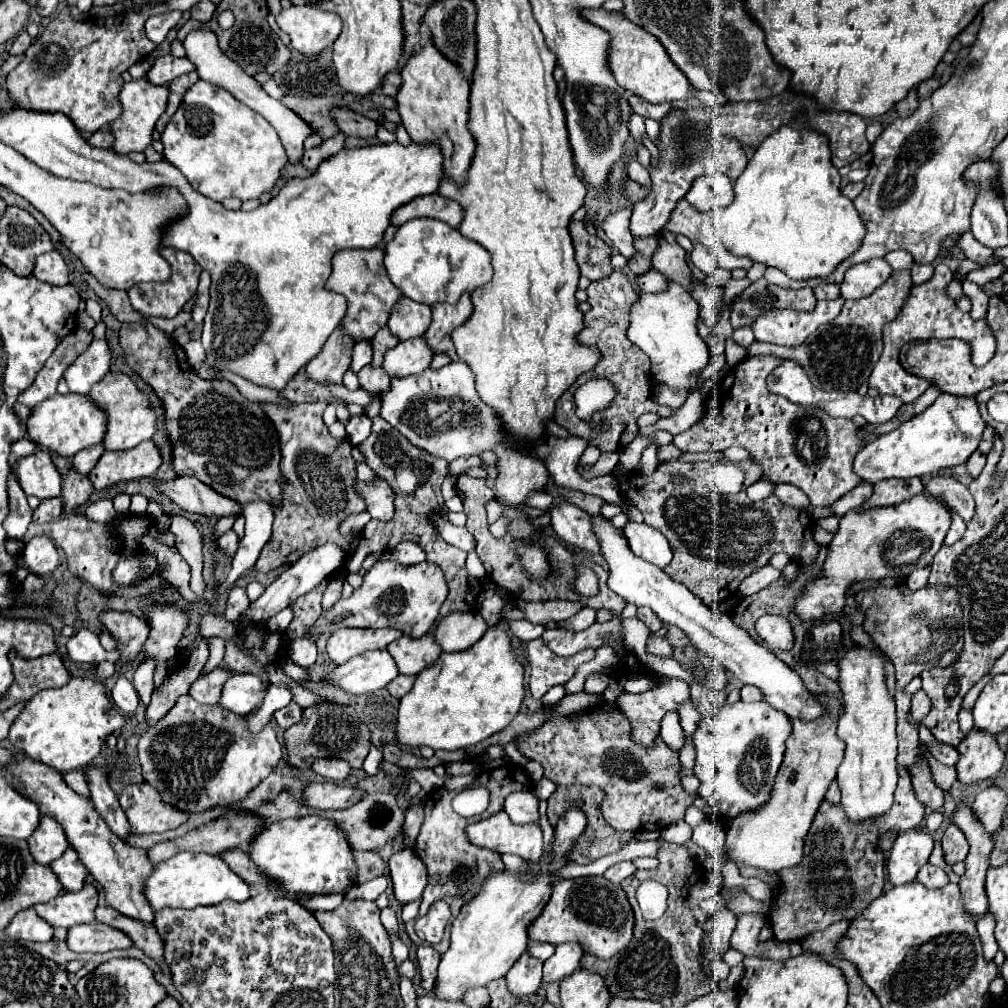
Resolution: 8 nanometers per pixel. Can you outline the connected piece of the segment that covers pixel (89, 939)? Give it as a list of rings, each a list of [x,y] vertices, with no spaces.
[[[98,921],[68,929],[66,943],[76,953],[106,953],[112,949],[128,949],[132,945],[126,933]]]

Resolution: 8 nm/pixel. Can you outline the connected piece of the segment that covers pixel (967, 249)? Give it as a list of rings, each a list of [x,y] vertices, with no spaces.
[[[964,233],[964,235],[960,237],[958,247],[960,247],[960,249],[966,253],[966,257],[968,257],[970,261],[974,261],[976,265],[994,265],[994,263],[1000,263],[1000,261],[1002,261],[1002,259],[994,257],[994,251],[992,251],[992,249],[984,247],[984,245],[978,245],[970,233]]]

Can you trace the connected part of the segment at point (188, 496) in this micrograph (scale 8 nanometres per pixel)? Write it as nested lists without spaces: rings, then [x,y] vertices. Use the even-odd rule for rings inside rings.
[[[176,477],[168,483],[156,483],[182,511],[206,517],[240,517],[242,505],[216,493],[196,477]]]

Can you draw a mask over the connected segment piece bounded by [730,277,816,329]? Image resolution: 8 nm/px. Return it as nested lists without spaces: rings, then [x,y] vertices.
[[[762,279],[750,283],[732,303],[730,323],[734,329],[750,327],[760,313],[768,309],[798,309],[808,311],[816,307],[816,297],[810,287],[802,289],[782,289],[778,285],[770,285]]]

